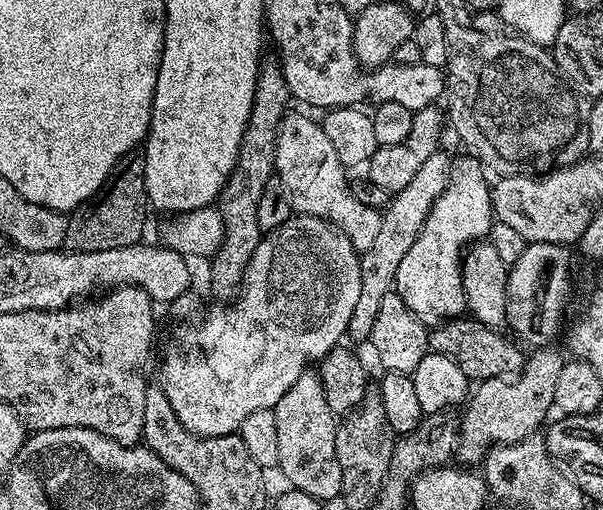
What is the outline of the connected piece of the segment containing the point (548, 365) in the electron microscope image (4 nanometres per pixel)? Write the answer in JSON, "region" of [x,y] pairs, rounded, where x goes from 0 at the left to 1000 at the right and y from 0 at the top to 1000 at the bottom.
{"region":[[[882,684],[882,694],[872,696],[867,725],[849,741],[803,741],[789,755],[794,757],[789,765],[786,759],[771,790],[774,808],[761,820],[758,898],[763,908],[799,908],[814,876],[842,875],[882,857],[892,845],[887,841],[909,825],[907,810],[915,810],[920,794],[917,775],[924,763],[924,729],[930,729],[937,708],[932,684],[914,684]]]}

